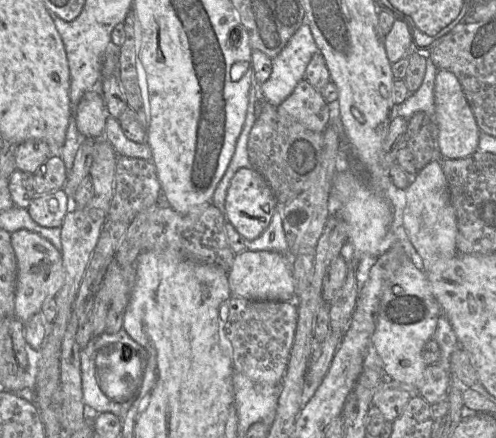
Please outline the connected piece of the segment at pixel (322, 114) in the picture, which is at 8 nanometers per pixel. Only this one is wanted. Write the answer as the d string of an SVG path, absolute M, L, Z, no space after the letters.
M306 79L296 85L277 110L280 115L291 116L315 132L324 132L332 120L331 105Z

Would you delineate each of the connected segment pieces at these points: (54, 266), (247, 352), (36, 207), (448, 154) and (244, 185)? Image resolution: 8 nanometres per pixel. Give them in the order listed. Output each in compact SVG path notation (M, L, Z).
M20 229L11 234L17 260L15 317L24 324L41 311L43 303L59 292L65 281L62 253L36 232Z
M231 296L219 308L220 336L230 343L234 370L259 385L282 384L297 323L298 308L288 301L248 300L240 296Z
M64 189L36 195L26 208L31 218L42 227L61 227L68 213L68 196Z
M438 70L434 83L435 122L438 127L437 151L446 159L462 159L477 152L480 129L464 95L461 83L448 70Z
M253 167L239 168L231 179L225 199L226 220L246 240L254 240L268 227L279 204L265 178Z

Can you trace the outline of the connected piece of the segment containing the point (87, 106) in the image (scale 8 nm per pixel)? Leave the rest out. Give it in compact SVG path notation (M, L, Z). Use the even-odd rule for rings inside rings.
M98 89L87 91L77 107L77 129L85 138L102 138L108 116L106 104L100 91Z

